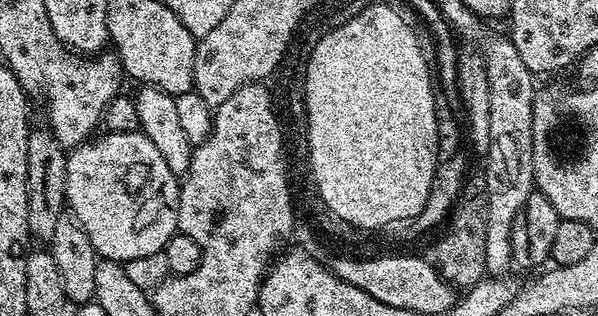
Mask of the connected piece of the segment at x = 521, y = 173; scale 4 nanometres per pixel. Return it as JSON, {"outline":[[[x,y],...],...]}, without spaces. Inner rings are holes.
{"outline":[[[511,36],[492,37],[482,46],[486,79],[490,83],[490,147],[486,154],[488,166],[484,169],[483,196],[487,198],[487,232],[485,267],[493,277],[511,274],[514,269],[512,259],[512,228],[514,219],[522,211],[526,199],[534,192],[536,176],[532,166],[532,148],[534,147],[534,103],[538,92],[537,78],[522,63],[518,47],[514,47]]]}

